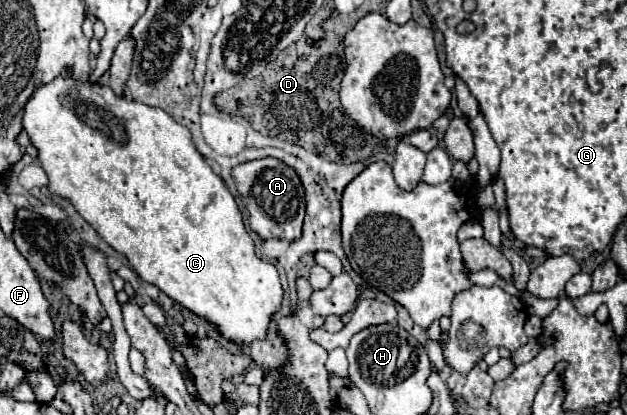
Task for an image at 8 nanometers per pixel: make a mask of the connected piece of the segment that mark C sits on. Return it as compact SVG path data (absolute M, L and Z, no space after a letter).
M58 77L52 83L38 87L34 91L34 95L30 97L30 101L26 103L22 125L28 131L32 145L38 149L38 161L40 161L42 169L46 171L46 175L50 179L50 183L48 183L50 193L68 199L76 207L76 211L96 229L96 233L110 247L114 247L118 253L122 253L128 259L130 267L140 275L142 281L156 285L170 299L174 299L176 303L180 303L188 311L196 313L198 317L206 319L208 323L216 325L218 333L224 339L228 339L228 341L232 341L232 343L236 343L240 347L248 347L252 341L266 337L270 319L282 305L284 289L280 285L280 273L270 261L264 261L264 259L256 257L254 241L252 241L252 237L248 235L248 231L244 227L242 213L240 213L240 209L238 209L238 205L234 201L234 195L224 185L222 177L216 175L210 169L210 165L202 159L202 155L198 153L198 149L192 143L190 131L184 125L176 123L166 111L162 111L158 107L148 107L148 105L138 103L138 101L128 101L126 97L116 97L114 91L110 91L110 87L100 87L100 85L90 87L90 83L78 83L72 77L66 77L66 79Z

